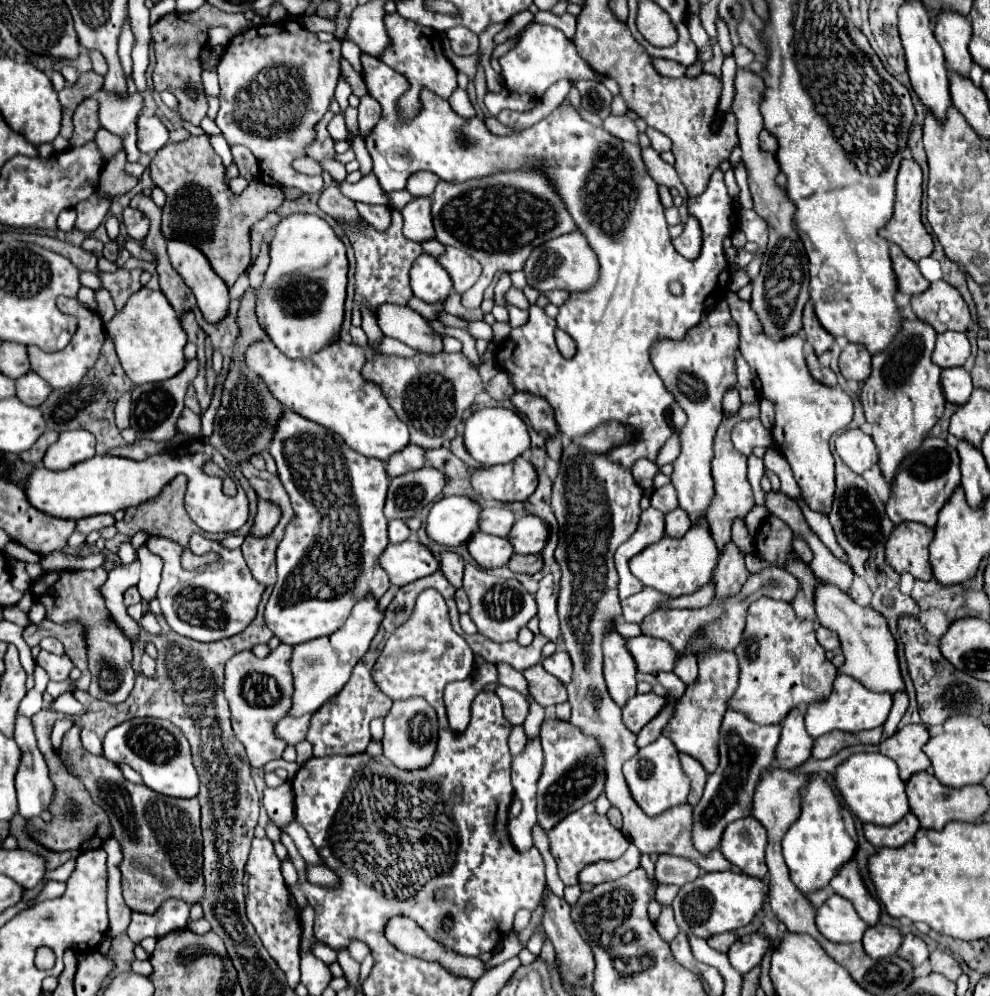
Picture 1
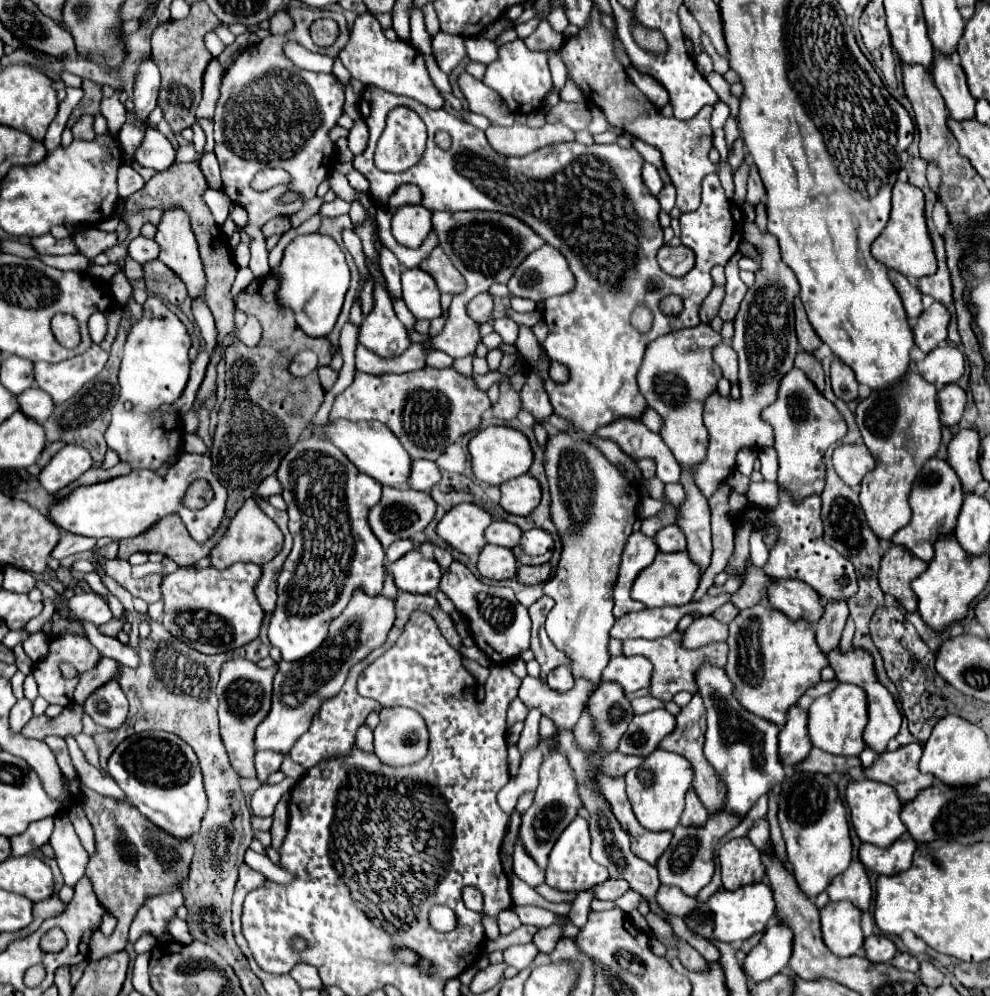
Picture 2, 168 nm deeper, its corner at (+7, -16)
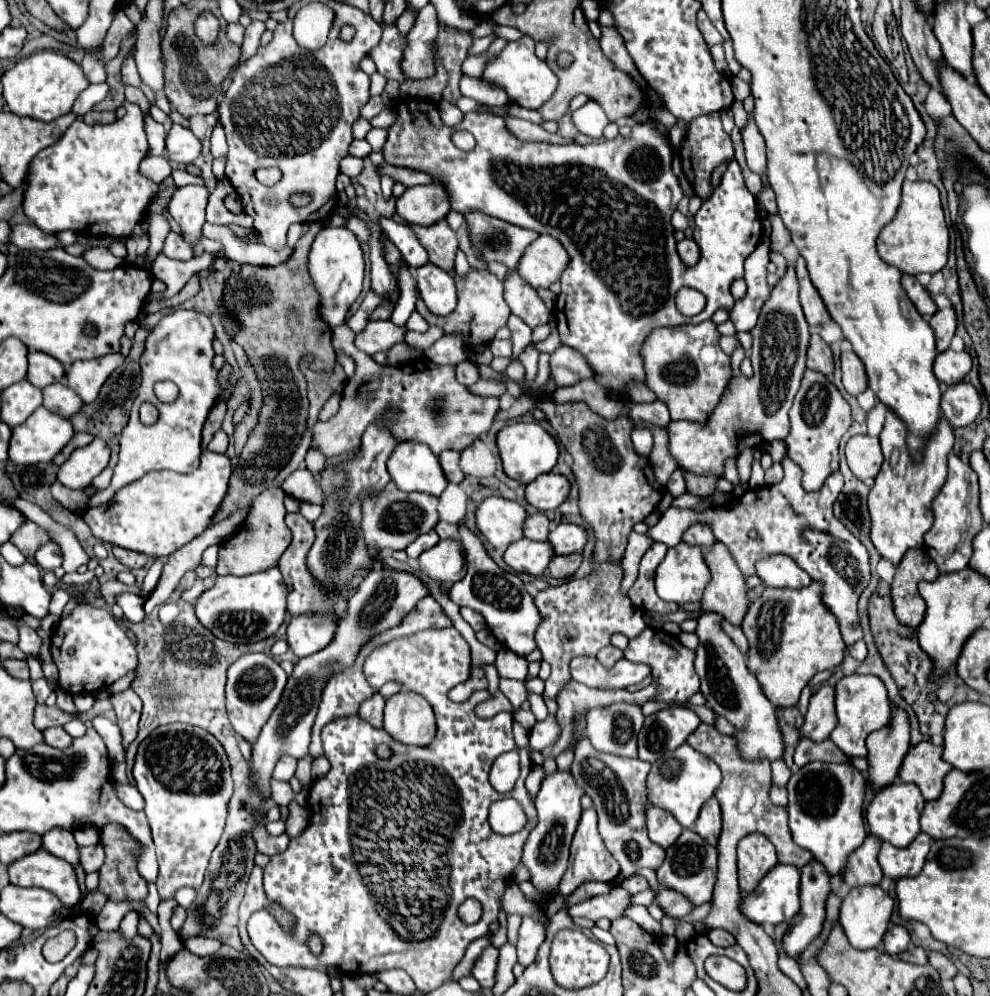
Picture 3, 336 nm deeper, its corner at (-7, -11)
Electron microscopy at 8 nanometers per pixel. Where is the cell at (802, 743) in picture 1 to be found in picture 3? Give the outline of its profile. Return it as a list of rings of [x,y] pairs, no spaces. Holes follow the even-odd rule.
[[[823,685],[819,691],[813,693],[813,697],[809,699],[805,721],[799,729],[801,737],[811,739],[811,741],[829,739],[829,735],[837,723],[833,695],[835,695],[835,689],[831,685]]]

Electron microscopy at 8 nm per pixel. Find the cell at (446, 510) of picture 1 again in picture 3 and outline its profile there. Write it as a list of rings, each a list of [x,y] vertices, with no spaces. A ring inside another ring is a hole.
[[[487,497],[475,511],[477,529],[497,549],[505,551],[513,541],[523,537],[523,521],[527,511],[517,503],[503,497]]]

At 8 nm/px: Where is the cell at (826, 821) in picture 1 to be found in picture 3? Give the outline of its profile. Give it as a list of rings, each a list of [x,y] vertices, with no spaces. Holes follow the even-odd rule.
[[[813,761],[791,775],[787,791],[793,841],[799,847],[811,851],[813,859],[819,861],[829,875],[843,873],[843,869],[847,869],[847,857],[867,837],[863,821],[865,777],[853,765]]]

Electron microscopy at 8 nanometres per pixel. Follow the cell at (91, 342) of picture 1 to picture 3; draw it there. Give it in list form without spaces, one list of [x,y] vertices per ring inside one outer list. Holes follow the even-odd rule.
[[[111,353],[111,355],[103,355],[99,359],[89,359],[89,361],[75,361],[69,369],[67,369],[67,387],[71,387],[81,399],[83,403],[91,403],[101,385],[105,383],[105,379],[123,363],[123,355],[121,353]]]

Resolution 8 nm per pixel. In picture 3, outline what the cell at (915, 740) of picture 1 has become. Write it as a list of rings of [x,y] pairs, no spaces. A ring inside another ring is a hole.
[[[921,741],[911,747],[899,767],[899,779],[919,787],[927,801],[937,799],[943,791],[943,779],[953,769],[941,759],[943,747],[931,741]]]

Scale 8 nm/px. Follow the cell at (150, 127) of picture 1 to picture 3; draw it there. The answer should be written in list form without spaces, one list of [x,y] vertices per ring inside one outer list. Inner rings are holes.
[[[171,125],[165,141],[165,155],[175,163],[193,163],[201,153],[201,141],[185,127]]]

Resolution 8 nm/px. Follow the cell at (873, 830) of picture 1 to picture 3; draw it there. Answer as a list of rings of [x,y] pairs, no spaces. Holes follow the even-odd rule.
[[[923,831],[905,849],[897,849],[891,843],[883,841],[881,851],[879,851],[879,865],[883,869],[883,875],[893,877],[893,879],[917,877],[923,869],[931,843],[933,839]]]

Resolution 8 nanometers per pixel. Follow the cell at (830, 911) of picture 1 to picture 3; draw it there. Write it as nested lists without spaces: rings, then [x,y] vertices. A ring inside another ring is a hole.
[[[865,885],[865,887],[855,887],[851,889],[843,903],[841,903],[841,909],[839,909],[839,923],[849,939],[849,943],[855,947],[855,949],[873,949],[873,947],[879,947],[881,945],[881,939],[883,939],[883,933],[887,929],[887,923],[889,923],[889,917],[891,917],[891,911],[893,911],[893,899],[877,885]]]

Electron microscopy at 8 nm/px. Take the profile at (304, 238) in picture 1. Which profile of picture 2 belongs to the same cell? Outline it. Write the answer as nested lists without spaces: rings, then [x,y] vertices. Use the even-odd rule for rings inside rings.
[[[325,234],[297,236],[283,254],[281,264],[273,270],[279,278],[279,300],[293,308],[299,328],[307,336],[327,336],[341,312],[345,292],[349,290],[349,266],[339,244]]]

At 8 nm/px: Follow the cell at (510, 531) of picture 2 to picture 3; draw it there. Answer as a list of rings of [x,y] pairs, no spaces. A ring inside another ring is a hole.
[[[545,513],[527,515],[527,519],[523,523],[523,535],[533,541],[547,541],[549,529],[551,529],[551,521]]]

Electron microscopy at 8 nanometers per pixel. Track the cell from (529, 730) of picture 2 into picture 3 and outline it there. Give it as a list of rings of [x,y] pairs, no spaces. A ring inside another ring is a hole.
[[[613,563],[599,565],[591,575],[583,579],[571,579],[559,587],[549,587],[535,597],[535,605],[541,613],[535,639],[543,653],[543,659],[551,663],[551,675],[545,681],[545,699],[557,699],[559,691],[571,681],[569,661],[581,655],[597,655],[599,649],[611,643],[611,635],[623,633],[629,639],[645,629],[641,611],[635,611],[629,597],[621,593],[619,583],[623,579],[623,567]]]

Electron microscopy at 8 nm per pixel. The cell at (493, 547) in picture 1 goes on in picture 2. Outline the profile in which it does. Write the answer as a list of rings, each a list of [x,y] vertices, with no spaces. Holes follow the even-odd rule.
[[[485,546],[477,560],[477,570],[489,580],[509,580],[517,576],[517,558],[513,550],[503,546]]]

